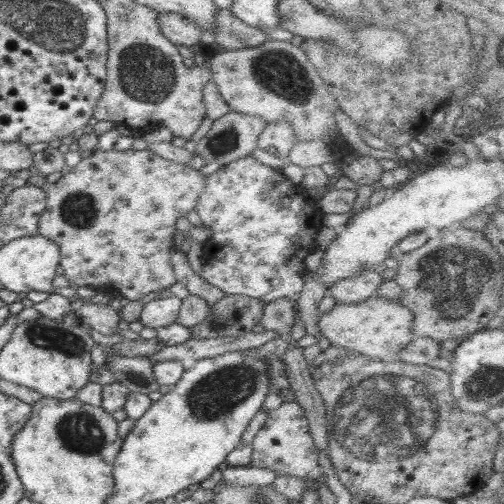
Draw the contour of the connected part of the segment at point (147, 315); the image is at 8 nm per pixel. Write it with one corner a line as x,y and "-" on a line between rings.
167,293
144,305
140,316
140,323
148,328
168,326
177,322
183,300
176,295

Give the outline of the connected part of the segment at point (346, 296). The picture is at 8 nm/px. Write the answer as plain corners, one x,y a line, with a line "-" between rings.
367,271
361,276
340,280
327,290
337,303
358,303
375,296
384,280
380,274

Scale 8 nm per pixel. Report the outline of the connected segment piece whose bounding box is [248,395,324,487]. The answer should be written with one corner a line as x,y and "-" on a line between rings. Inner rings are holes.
287,395
278,408
268,412
268,420
254,437
252,458
248,465
268,468
277,476
300,478
305,486
317,486
324,479
318,463
318,450
310,434
310,422
306,420
302,406
290,396

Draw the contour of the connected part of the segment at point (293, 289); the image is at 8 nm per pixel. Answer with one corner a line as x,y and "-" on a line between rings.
252,154
229,162
204,177
204,190
196,201
196,212
202,225
211,230
209,242
202,258
200,276
210,285
222,290
224,295
244,295
260,299
262,303
278,298
292,301
305,284
305,259
318,251
315,238
323,227
325,214
317,206
317,200
308,195
300,184
290,182
283,171
263,164

